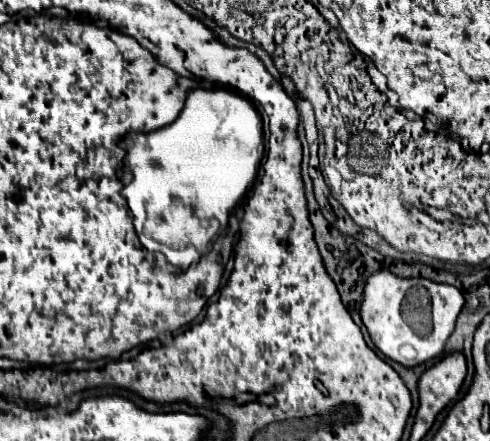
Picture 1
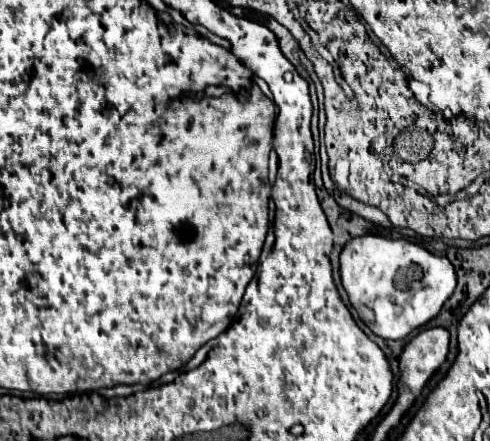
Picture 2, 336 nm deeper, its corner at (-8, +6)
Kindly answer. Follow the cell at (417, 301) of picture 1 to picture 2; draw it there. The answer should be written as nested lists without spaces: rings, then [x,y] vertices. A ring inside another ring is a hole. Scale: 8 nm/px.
[[[366,234],[340,252],[340,278],[360,320],[380,338],[400,340],[434,318],[456,288],[456,272],[446,256],[430,254],[404,238],[392,240]]]

